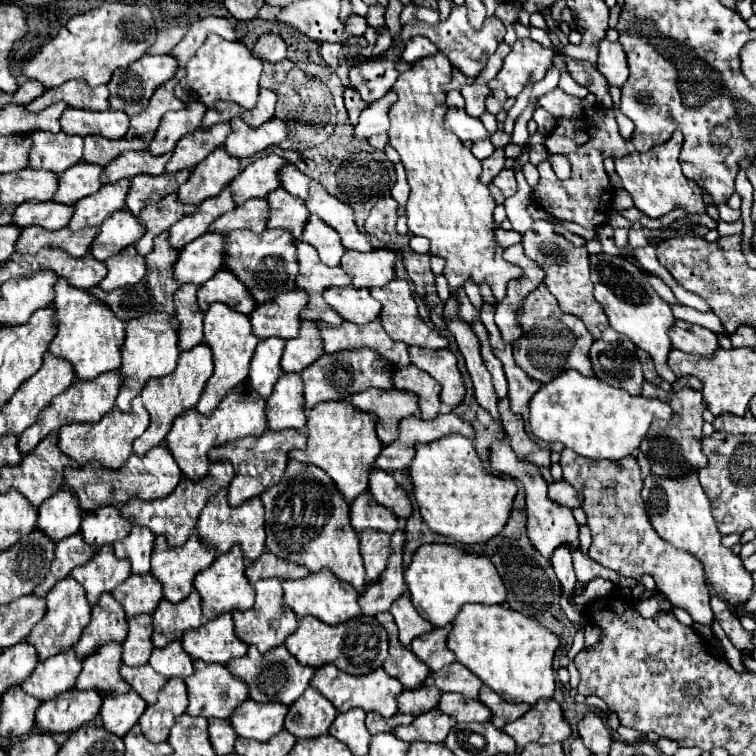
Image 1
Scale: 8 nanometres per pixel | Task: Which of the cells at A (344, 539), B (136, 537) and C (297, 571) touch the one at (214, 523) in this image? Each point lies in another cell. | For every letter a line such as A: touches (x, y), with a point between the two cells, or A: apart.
A: touches (264, 523)
B: apart
C: touches (255, 558)

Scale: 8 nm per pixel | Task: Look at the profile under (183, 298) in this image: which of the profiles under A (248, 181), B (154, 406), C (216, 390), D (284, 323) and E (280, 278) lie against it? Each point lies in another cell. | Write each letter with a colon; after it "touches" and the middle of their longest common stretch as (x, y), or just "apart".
A: apart
B: touches (192, 348)
C: touches (203, 327)
D: apart
E: apart

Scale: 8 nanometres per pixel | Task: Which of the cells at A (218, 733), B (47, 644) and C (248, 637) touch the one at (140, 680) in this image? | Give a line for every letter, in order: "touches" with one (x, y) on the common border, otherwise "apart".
A: apart
B: apart
C: apart

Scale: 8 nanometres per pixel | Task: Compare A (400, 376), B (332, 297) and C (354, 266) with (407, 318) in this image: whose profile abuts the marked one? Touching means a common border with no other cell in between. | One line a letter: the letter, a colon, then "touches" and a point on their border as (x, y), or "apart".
A: apart
B: touches (376, 300)
C: touches (384, 285)

